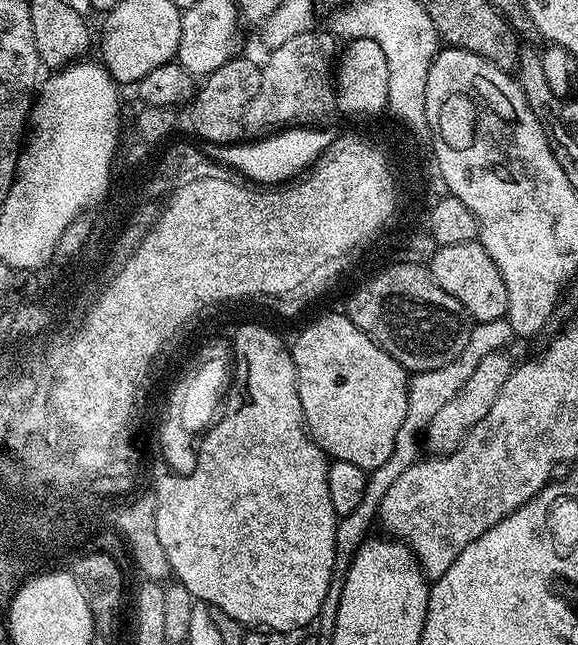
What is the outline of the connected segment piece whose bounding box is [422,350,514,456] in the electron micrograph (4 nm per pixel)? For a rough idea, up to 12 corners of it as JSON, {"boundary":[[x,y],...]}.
{"boundary":[[486,354],[430,418],[422,440],[448,456],[486,418],[514,361]]}

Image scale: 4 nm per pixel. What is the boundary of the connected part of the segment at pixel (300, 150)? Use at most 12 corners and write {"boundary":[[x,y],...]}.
{"boundary":[[329,126],[286,128],[210,158],[260,186],[306,172],[333,144]]}

